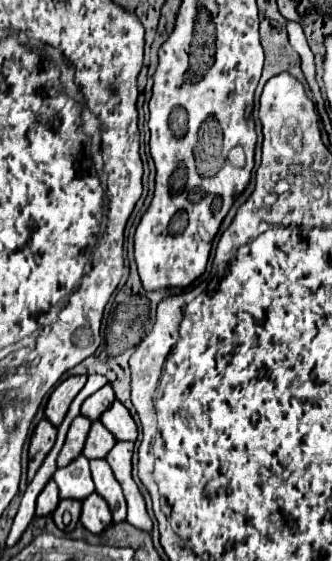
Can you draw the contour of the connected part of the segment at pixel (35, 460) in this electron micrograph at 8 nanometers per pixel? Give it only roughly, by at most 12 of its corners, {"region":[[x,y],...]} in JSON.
{"region":[[42,419],[30,439],[28,481],[36,475],[58,429]]}

